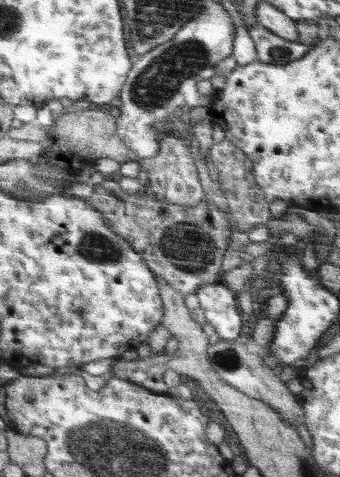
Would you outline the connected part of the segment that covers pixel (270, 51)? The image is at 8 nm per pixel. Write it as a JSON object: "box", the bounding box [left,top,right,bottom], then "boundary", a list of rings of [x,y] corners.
{"box":[248,24,318,64],"boundary":[[[260,24],[251,26],[248,32],[255,45],[257,60],[268,64],[292,63],[308,54],[318,44],[317,42],[314,45],[304,45],[286,40]]]}

